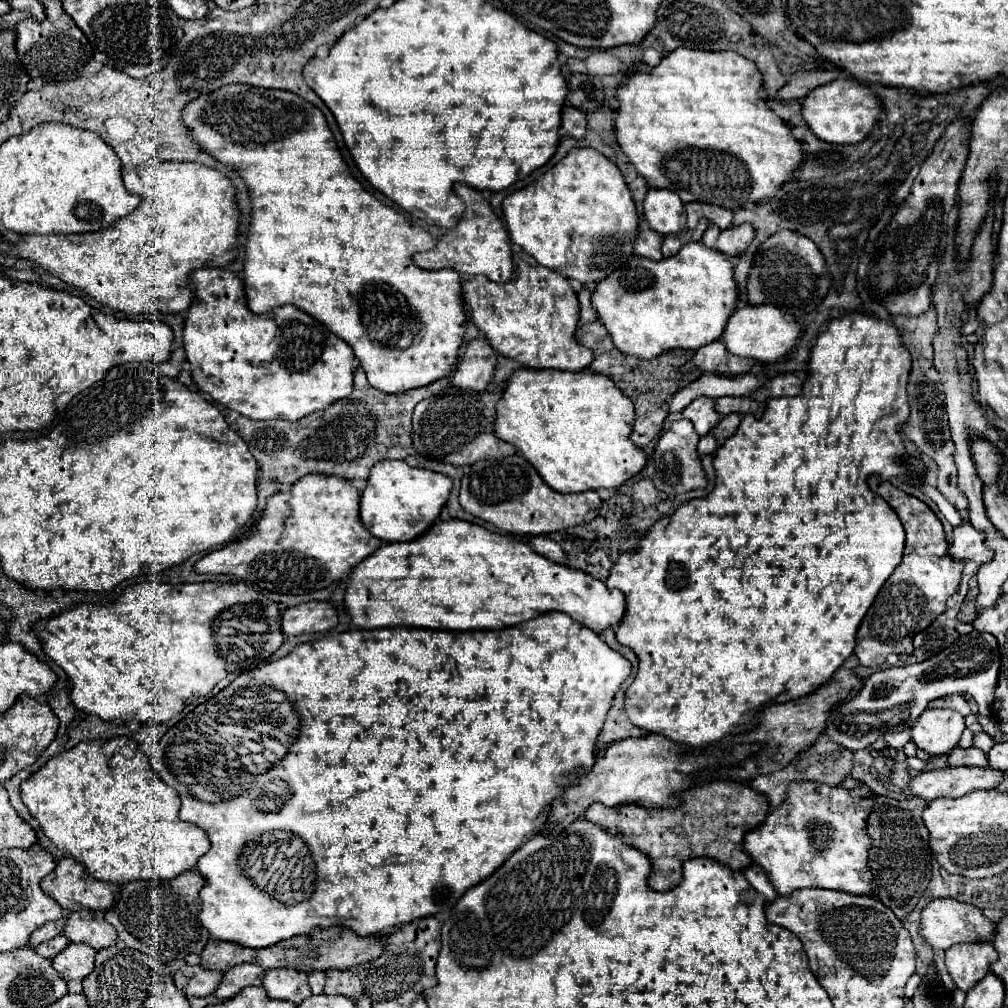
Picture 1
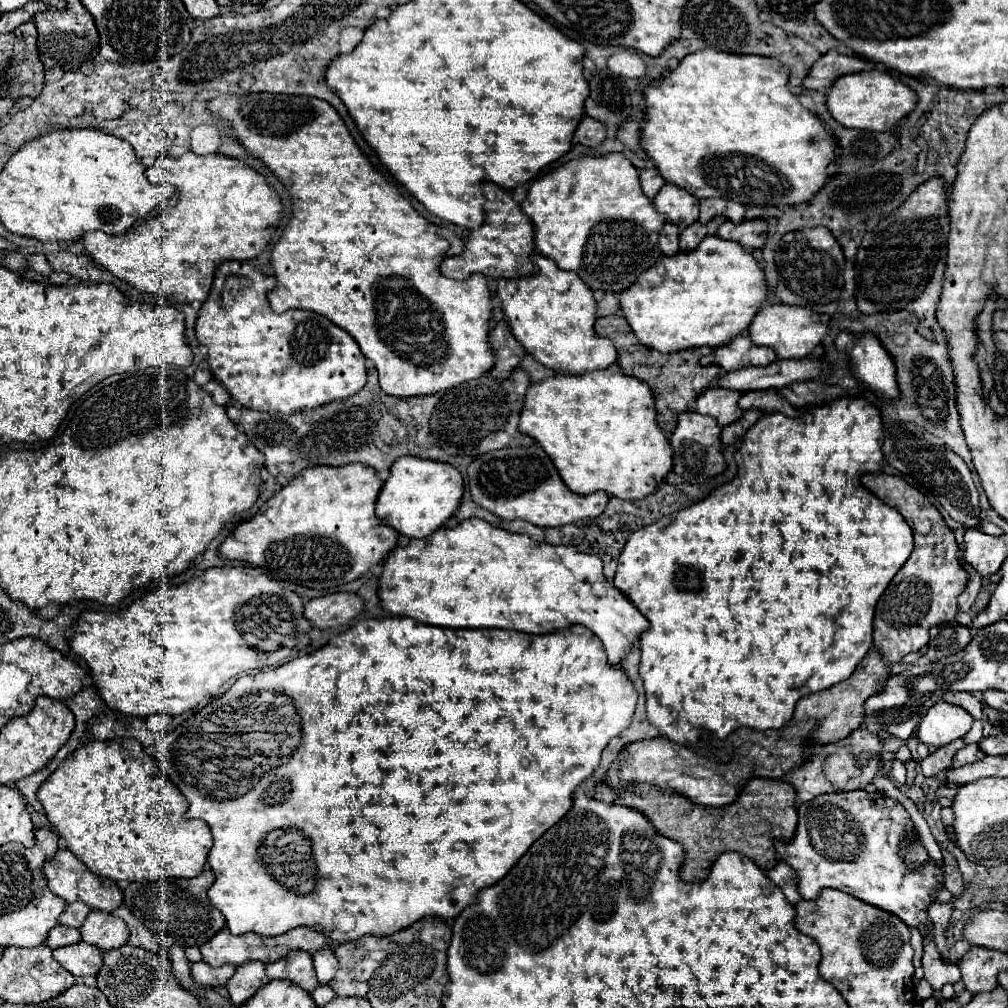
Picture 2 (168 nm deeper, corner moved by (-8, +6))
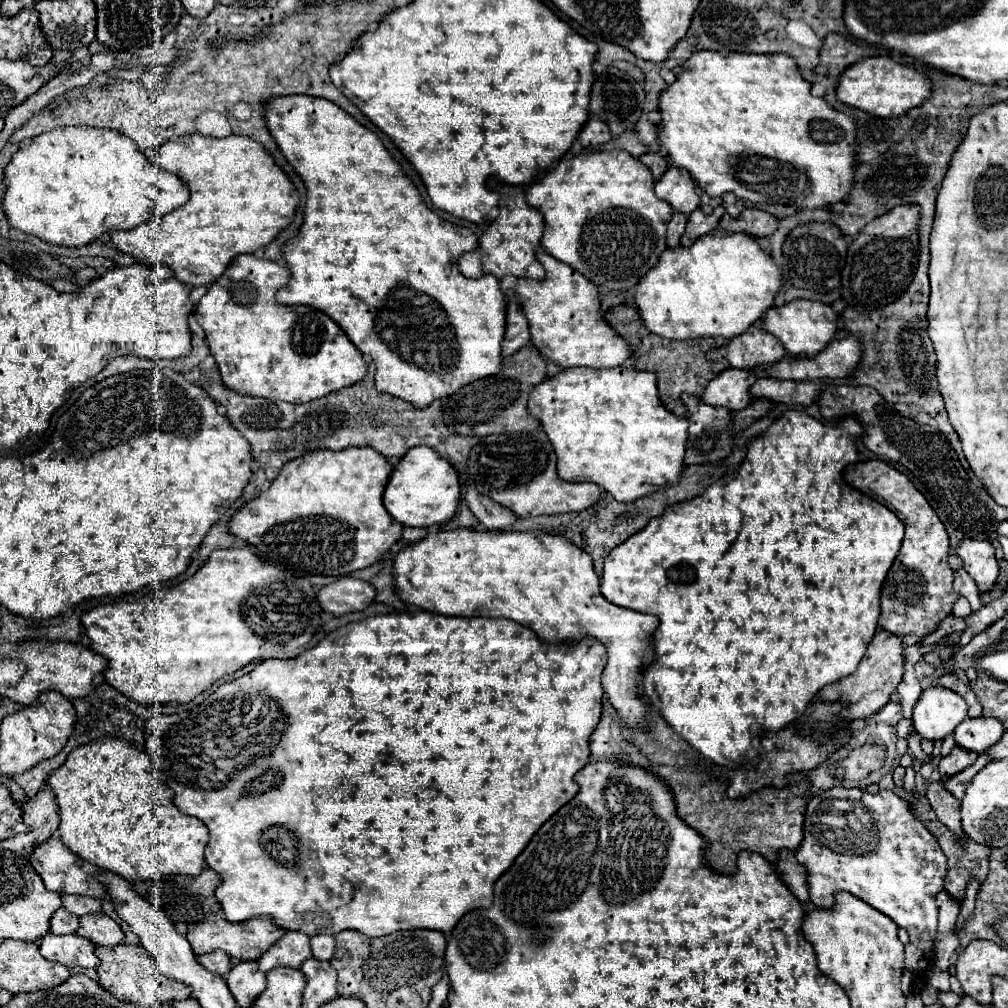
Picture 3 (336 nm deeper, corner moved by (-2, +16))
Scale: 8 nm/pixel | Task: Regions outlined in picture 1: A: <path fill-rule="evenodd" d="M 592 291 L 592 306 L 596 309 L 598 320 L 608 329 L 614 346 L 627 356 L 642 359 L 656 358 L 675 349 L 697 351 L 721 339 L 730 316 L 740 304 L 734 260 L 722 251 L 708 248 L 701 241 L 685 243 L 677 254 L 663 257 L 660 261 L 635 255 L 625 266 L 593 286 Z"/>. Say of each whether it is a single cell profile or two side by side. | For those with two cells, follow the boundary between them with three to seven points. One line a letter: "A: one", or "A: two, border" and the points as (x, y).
A: one

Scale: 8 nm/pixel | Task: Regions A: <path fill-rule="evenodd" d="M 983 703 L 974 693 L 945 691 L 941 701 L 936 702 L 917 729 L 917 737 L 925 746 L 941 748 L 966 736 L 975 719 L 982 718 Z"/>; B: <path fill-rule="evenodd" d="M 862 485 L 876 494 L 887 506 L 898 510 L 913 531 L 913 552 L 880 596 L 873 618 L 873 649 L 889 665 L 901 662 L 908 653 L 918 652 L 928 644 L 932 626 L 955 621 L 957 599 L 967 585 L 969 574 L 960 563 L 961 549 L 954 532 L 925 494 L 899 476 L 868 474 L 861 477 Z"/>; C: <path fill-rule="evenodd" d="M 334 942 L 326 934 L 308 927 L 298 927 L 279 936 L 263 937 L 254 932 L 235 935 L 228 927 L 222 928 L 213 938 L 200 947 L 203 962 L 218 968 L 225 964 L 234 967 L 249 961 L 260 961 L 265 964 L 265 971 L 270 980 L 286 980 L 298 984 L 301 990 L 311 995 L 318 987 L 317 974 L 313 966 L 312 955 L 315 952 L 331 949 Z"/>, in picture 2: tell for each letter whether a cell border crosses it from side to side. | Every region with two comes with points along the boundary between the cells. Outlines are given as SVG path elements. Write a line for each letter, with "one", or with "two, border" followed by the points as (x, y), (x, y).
A: two, border (941, 701), (948, 701), (962, 707), (974, 719)
B: one
C: two, border (311, 955), (306, 951), (294, 950), (280, 959), (265, 965)

